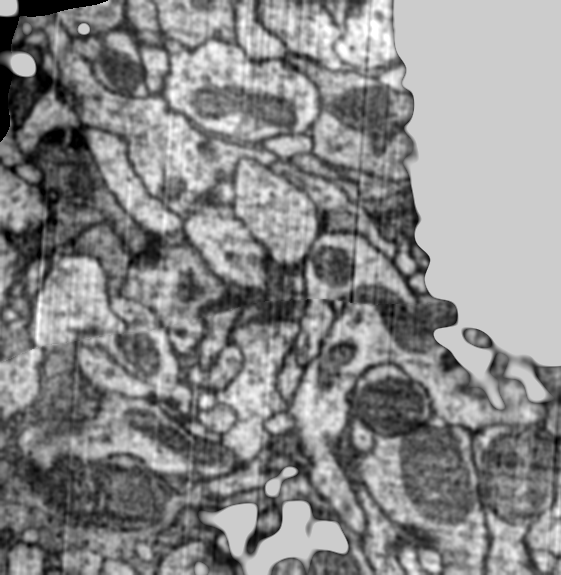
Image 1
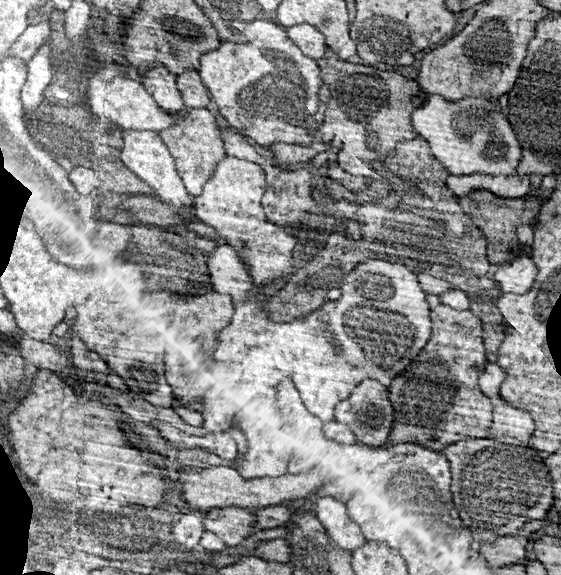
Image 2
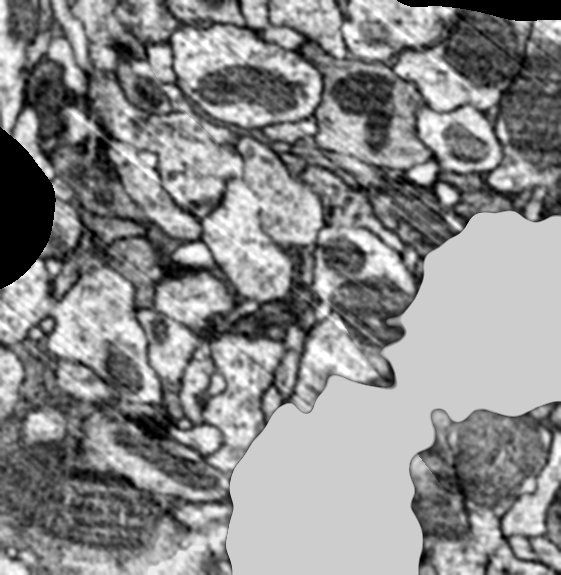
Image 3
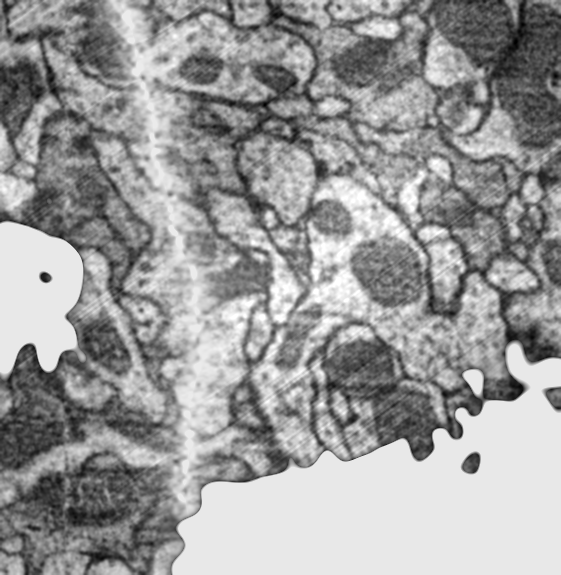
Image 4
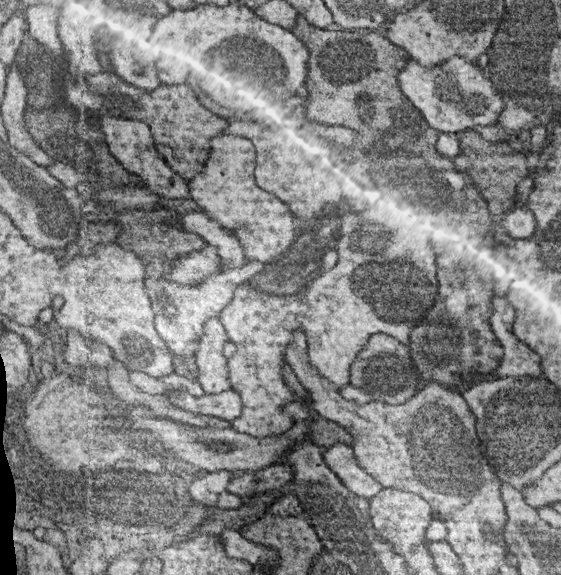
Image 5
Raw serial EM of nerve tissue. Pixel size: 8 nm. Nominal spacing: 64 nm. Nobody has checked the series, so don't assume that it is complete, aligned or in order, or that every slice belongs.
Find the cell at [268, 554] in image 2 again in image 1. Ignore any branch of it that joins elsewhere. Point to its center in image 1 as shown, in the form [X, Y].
[268, 521]

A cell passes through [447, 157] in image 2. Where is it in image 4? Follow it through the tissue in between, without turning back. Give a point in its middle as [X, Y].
[455, 110]

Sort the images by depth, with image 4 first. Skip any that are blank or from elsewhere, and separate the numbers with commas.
4, 1, 3, 5, 2

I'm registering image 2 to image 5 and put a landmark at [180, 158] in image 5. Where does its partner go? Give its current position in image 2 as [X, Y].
[192, 178]

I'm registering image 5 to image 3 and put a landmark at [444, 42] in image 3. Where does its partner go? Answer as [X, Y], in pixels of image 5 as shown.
[428, 2]

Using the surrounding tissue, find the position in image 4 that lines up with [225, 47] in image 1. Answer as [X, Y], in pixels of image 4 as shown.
[214, 12]

